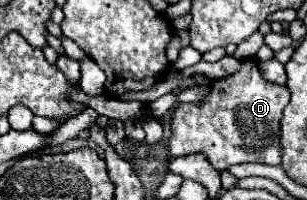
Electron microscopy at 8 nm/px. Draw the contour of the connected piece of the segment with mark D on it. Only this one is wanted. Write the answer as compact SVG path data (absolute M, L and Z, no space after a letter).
M243 60L239 72L211 84L211 92L203 104L177 106L173 116L173 136L169 140L171 156L203 152L219 172L241 162L281 164L281 142L277 140L289 96L285 86L269 84L261 78L255 60Z

